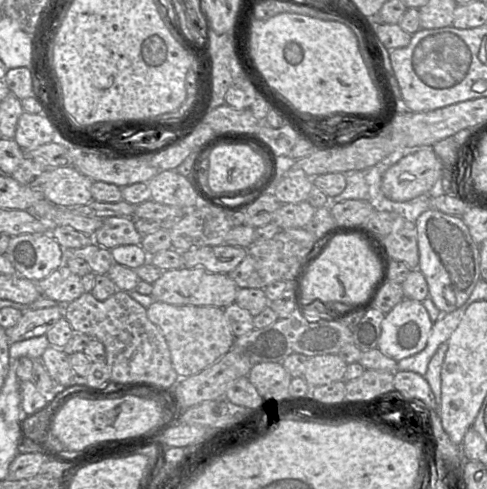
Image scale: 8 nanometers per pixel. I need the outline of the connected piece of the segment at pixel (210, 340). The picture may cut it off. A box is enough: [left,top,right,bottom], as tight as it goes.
[146,301,235,378]

